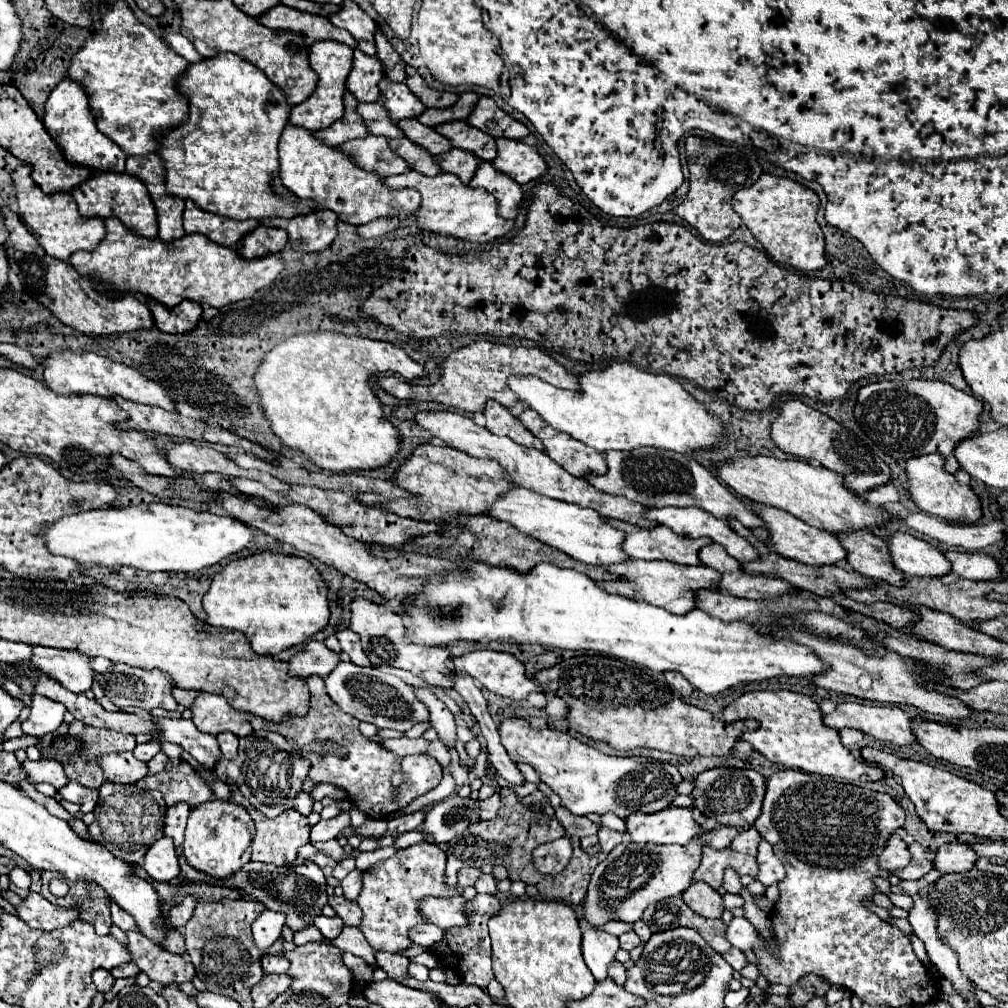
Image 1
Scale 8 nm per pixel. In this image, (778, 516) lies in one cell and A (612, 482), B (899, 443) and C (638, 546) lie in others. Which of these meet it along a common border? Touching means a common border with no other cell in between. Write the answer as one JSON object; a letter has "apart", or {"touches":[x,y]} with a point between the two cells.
{"A":{"touches":[758,515]},"B":"apart","C":"apart"}

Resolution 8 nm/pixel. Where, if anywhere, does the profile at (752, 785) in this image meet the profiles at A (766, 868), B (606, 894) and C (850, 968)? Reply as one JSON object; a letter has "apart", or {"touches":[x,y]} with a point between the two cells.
{"A":"apart","B":{"touches":[730,825]},"C":{"touches":[761,803]}}

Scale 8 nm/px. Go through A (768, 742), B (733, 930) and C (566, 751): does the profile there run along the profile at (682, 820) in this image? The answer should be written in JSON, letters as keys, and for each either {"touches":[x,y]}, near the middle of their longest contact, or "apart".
{"A":"apart","B":"apart","C":{"touches":[646,812]}}

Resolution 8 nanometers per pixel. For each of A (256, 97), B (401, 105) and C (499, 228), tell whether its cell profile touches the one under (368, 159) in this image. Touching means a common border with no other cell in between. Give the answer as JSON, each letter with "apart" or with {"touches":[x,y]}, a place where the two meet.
{"A":"apart","B":"apart","C":{"touches":[396,174]}}

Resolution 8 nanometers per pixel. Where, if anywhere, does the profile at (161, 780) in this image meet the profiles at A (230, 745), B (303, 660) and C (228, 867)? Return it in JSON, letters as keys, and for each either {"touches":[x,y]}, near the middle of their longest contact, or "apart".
{"A":"apart","B":"apart","C":{"touches":[202,803]}}

